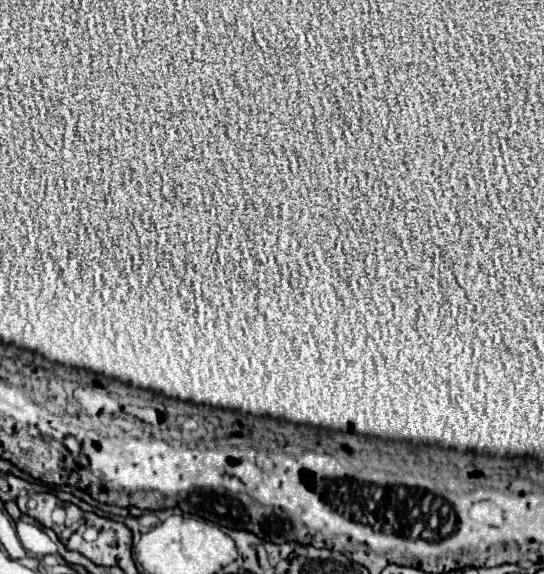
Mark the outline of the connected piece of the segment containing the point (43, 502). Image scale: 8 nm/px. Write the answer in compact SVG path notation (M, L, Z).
M36 493L32 497L18 497L16 503L24 515L30 515L40 525L50 527L50 515L60 501L52 493Z

